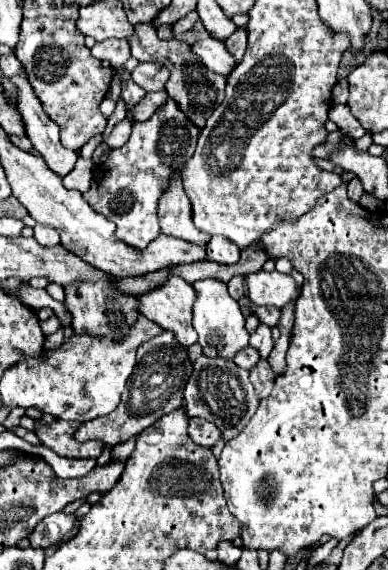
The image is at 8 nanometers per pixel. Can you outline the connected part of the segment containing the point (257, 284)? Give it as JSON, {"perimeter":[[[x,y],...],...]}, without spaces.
{"perimeter":[[[259,270],[255,274],[249,274],[245,280],[247,280],[249,300],[255,304],[261,306],[273,304],[277,308],[283,308],[299,298],[299,286],[289,274],[281,274],[277,270],[273,272]]]}

